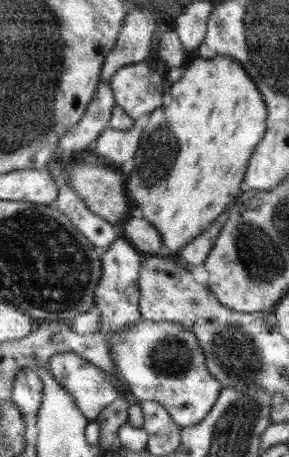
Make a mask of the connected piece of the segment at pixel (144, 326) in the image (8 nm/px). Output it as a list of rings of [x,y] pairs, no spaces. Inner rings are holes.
[[[140,318],[122,331],[108,335],[110,358],[118,377],[128,382],[128,390],[139,402],[152,401],[168,411],[172,425],[187,427],[198,424],[212,410],[222,383],[210,375],[206,355],[198,337],[182,323],[151,321]]]

